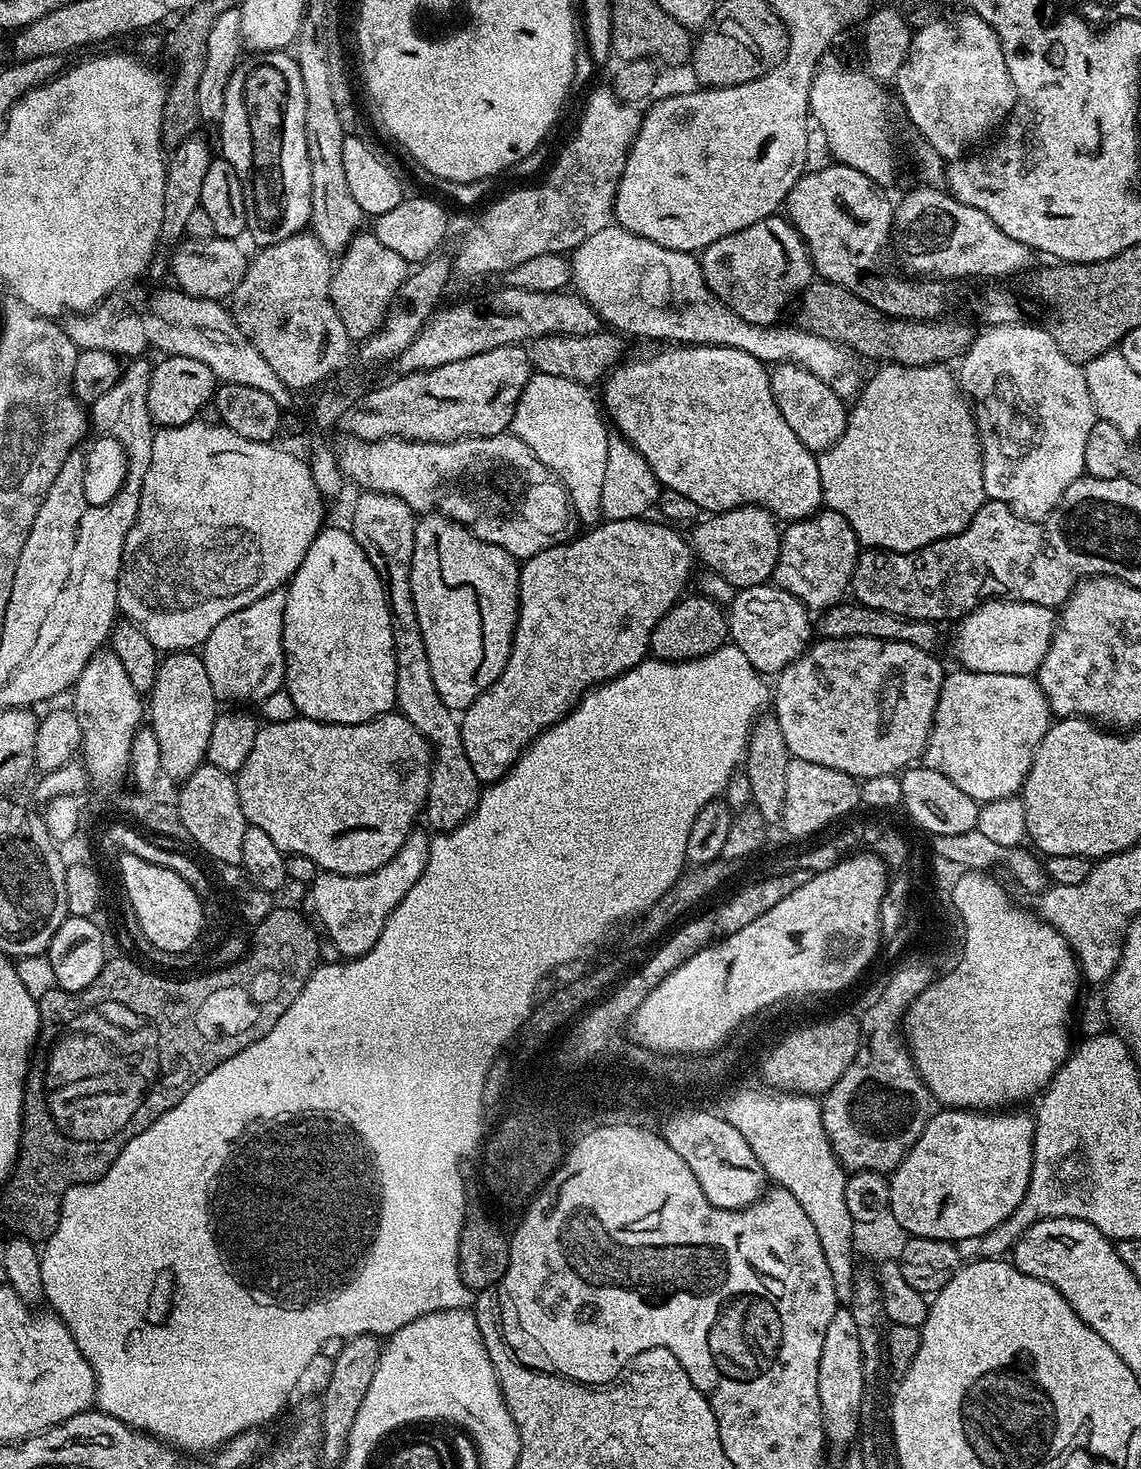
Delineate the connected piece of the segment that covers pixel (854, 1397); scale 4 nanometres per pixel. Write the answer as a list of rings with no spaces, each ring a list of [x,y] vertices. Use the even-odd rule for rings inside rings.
[[[837,1307],[830,1326],[822,1338],[822,1358],[818,1362],[818,1398],[820,1414],[824,1418],[824,1434],[829,1445],[847,1449],[861,1431],[860,1404],[864,1401],[862,1378],[862,1346],[858,1346],[858,1325],[847,1307]]]

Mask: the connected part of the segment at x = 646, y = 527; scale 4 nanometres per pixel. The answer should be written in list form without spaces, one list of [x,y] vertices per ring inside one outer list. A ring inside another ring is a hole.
[[[637,518],[635,520],[604,520],[589,527],[585,536],[569,539],[562,544],[555,544],[530,559],[520,564],[520,612],[516,615],[516,631],[512,633],[512,649],[510,658],[498,674],[498,678],[474,702],[469,708],[465,708],[460,721],[460,737],[466,746],[466,758],[470,758],[470,766],[474,766],[474,774],[478,774],[481,785],[490,786],[495,780],[501,780],[510,771],[519,758],[536,737],[542,735],[551,724],[556,724],[564,719],[573,708],[576,707],[580,697],[585,692],[596,687],[597,684],[605,684],[620,676],[623,672],[629,672],[634,666],[638,666],[649,655],[654,626],[670,609],[676,605],[676,601],[685,595],[684,587],[693,579],[692,564],[694,565],[694,553],[691,543],[686,539],[679,527],[668,522],[655,524],[652,518]]]

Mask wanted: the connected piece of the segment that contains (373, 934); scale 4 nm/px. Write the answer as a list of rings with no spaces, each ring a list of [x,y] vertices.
[[[413,830],[406,838],[402,850],[378,870],[365,876],[339,876],[333,872],[320,872],[310,885],[312,908],[318,919],[324,923],[330,939],[336,943],[341,957],[355,958],[366,954],[378,942],[382,926],[386,926],[388,916],[406,898],[410,886],[418,882],[428,861],[429,837],[420,830]]]

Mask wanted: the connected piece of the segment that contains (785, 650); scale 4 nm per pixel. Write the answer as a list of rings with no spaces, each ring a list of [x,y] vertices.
[[[771,583],[739,589],[734,602],[728,605],[726,611],[731,643],[742,650],[757,672],[766,676],[774,676],[782,672],[786,665],[795,661],[809,647],[814,636],[814,626],[809,609],[789,591],[782,591]]]

